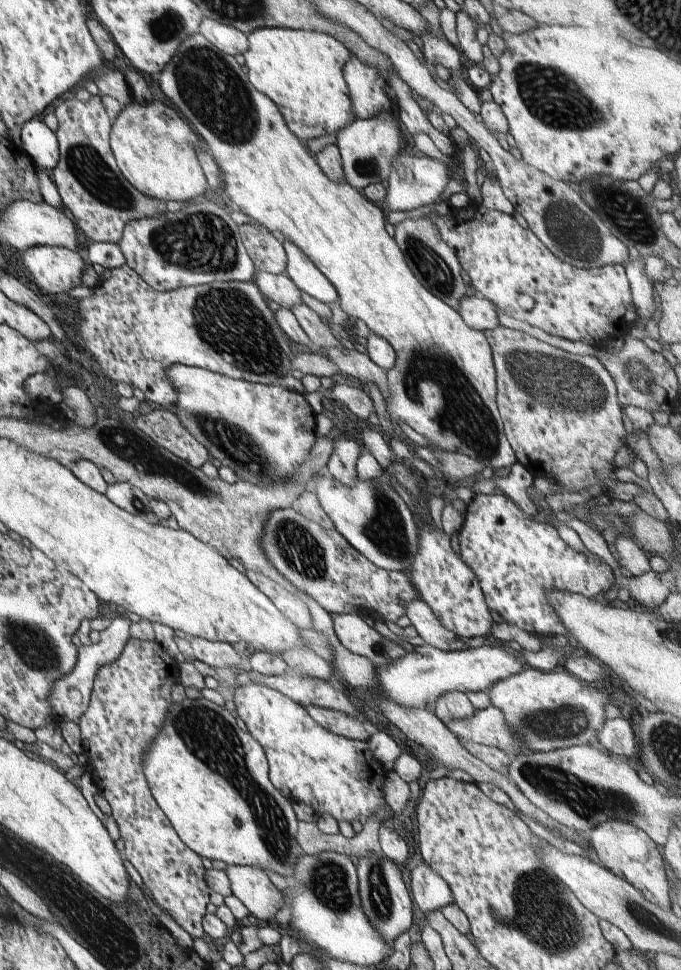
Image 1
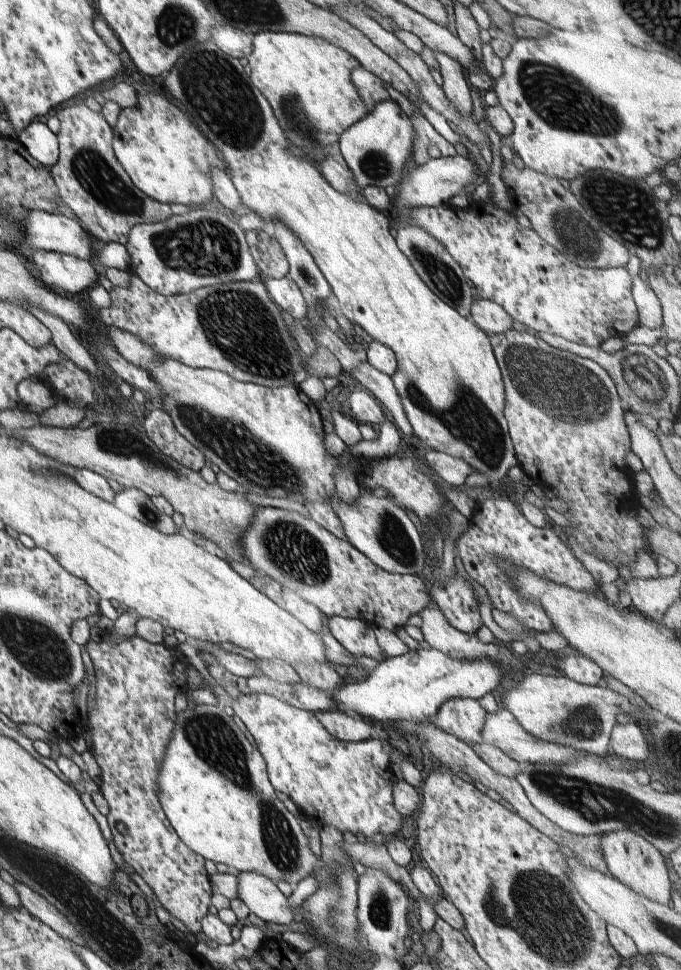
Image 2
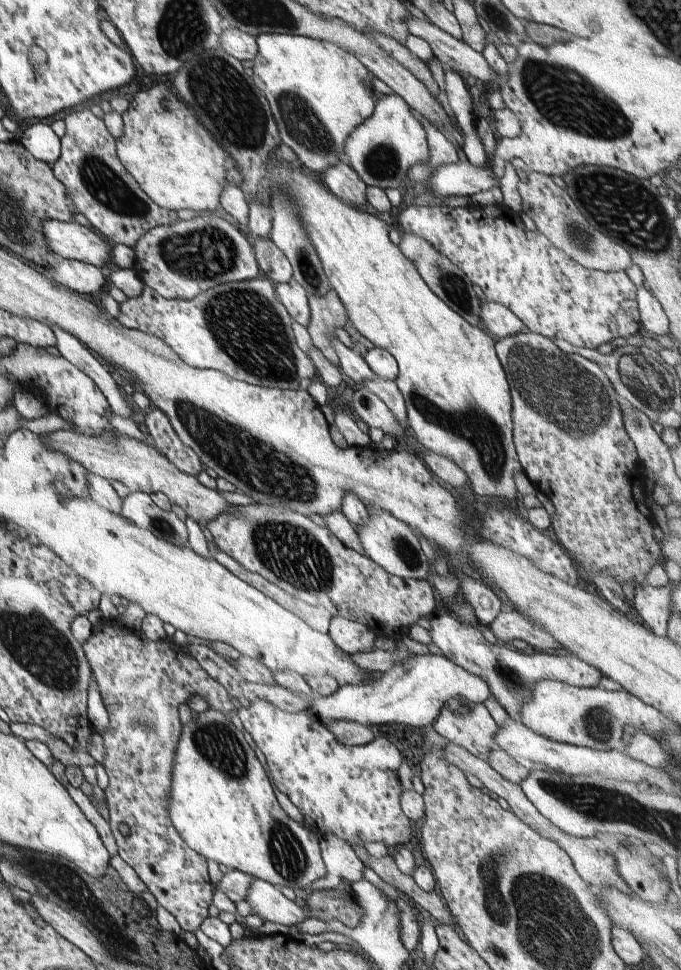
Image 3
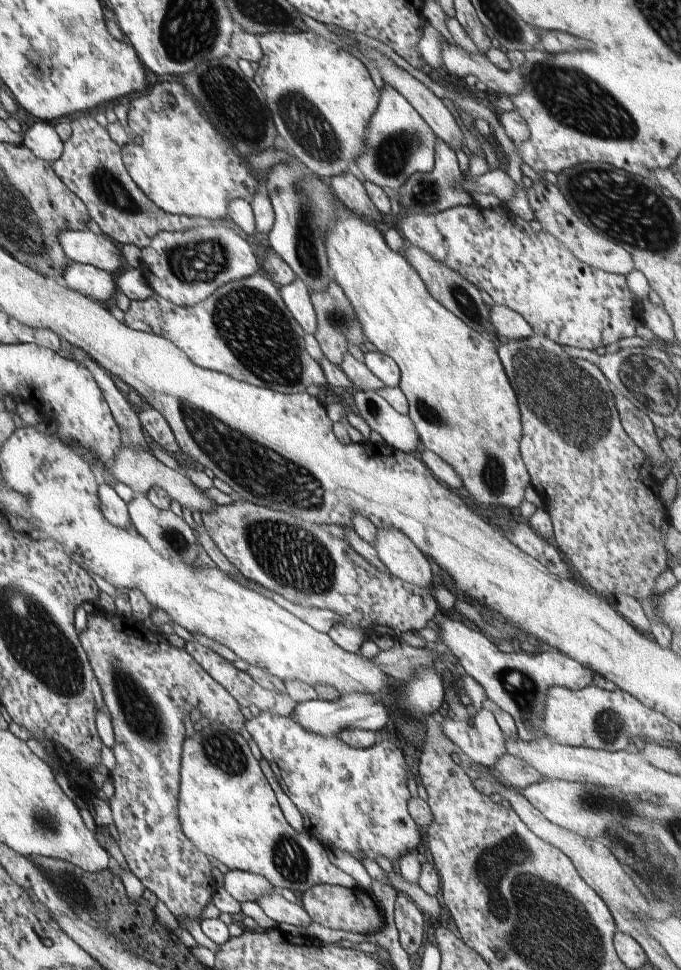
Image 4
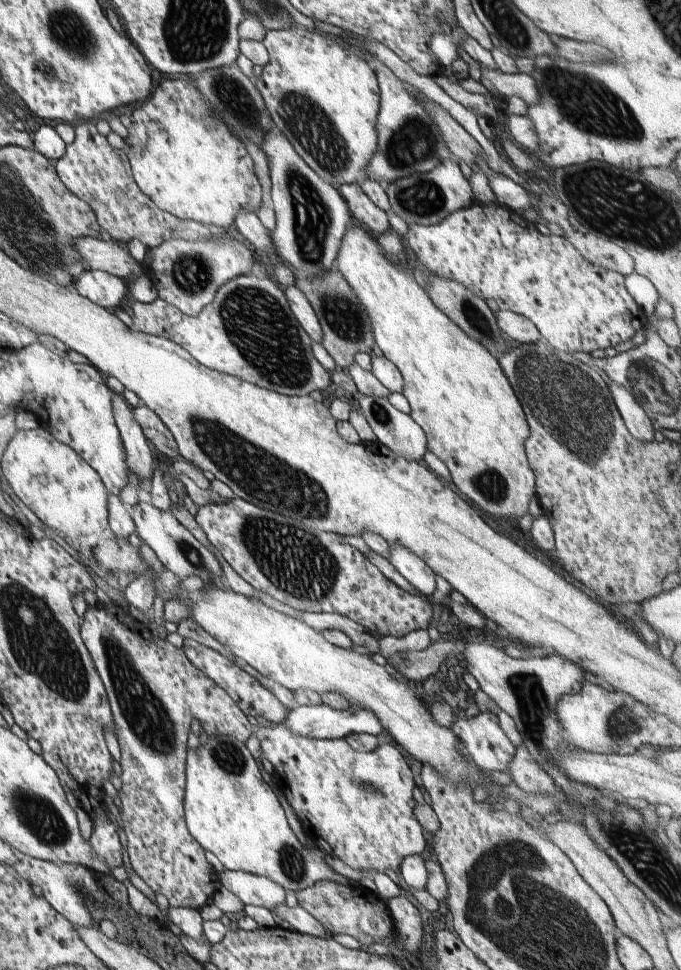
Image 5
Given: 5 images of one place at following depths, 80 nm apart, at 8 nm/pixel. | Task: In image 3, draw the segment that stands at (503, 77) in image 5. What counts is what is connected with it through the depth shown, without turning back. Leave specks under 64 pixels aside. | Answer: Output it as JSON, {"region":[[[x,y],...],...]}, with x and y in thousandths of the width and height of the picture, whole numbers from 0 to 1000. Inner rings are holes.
{"region":[[[605,15],[596,21],[596,25],[602,35],[620,39],[630,45],[637,58],[651,68],[667,70],[678,78],[695,78],[708,86],[734,85],[734,80],[717,68],[708,55],[698,54],[678,41],[670,41],[643,27]]]}

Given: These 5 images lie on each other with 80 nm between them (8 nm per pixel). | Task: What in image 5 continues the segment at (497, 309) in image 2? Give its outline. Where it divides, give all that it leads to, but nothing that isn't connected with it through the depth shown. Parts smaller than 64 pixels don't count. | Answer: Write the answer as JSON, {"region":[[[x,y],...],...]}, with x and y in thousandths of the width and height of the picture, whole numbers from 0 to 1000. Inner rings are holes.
{"region":[[[734,320],[728,328],[736,341],[752,355],[789,354],[796,348],[789,336],[761,323]]]}

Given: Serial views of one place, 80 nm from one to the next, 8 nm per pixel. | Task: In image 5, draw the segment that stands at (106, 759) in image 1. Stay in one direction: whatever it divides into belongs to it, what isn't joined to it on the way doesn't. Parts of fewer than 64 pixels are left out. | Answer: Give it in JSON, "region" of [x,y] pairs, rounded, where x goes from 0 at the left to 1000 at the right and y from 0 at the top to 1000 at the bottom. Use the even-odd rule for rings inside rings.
{"region":[[[142,621],[140,625],[129,625],[117,652],[153,704],[169,740],[179,791],[179,813],[175,815],[179,836],[173,836],[188,865],[188,885],[194,895],[228,922],[244,924],[250,935],[294,938],[301,932],[311,930],[314,921],[327,911],[320,899],[300,882],[298,872],[280,862],[272,846],[273,763],[279,746],[285,740],[307,759],[335,758],[358,767],[372,758],[373,751],[344,721],[291,691],[267,669],[260,669],[244,659],[225,656],[216,643],[184,631],[172,621]]]}

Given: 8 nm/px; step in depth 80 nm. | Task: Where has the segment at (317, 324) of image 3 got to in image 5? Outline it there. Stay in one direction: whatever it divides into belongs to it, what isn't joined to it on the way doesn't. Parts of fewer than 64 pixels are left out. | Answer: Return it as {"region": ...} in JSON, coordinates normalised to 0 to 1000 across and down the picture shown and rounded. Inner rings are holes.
{"region":[[[490,274],[488,278],[473,281],[471,286],[438,286],[433,294],[449,304],[470,331],[474,340],[471,356],[492,371],[495,378],[504,380],[521,374],[526,364],[548,365],[551,346],[537,319],[529,314],[514,293],[493,276]]]}

